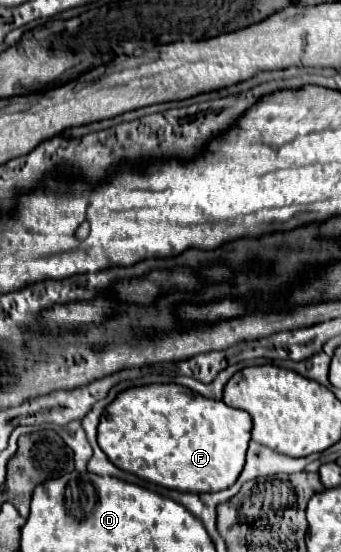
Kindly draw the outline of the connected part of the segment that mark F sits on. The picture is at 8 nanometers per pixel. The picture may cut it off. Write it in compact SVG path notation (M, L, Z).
M174 383L136 386L121 392L103 412L97 442L107 458L121 470L155 484L171 482L173 490L181 492L219 492L235 484L245 466L245 452L251 440L251 416L245 410L205 398L197 392Z

